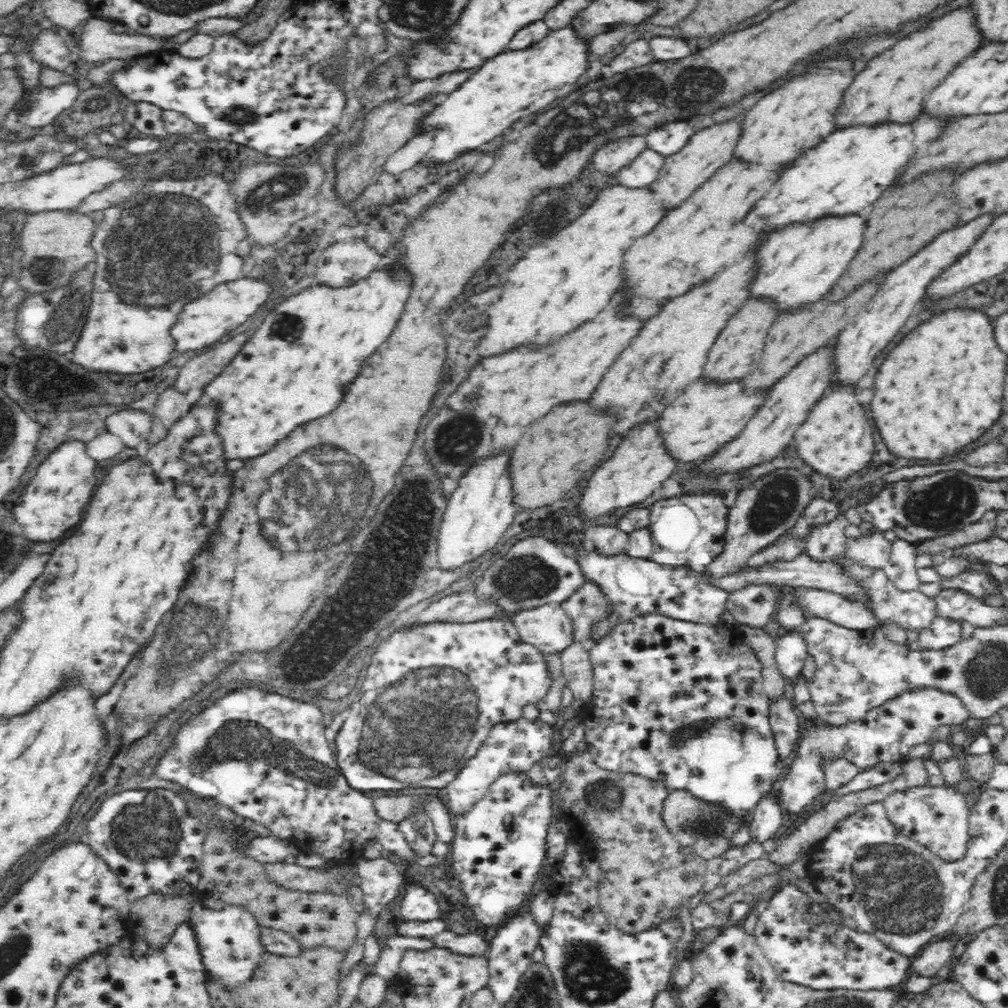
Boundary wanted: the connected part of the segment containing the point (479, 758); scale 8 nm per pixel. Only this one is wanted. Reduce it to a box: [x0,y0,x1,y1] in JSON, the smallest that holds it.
[426,718,556,817]

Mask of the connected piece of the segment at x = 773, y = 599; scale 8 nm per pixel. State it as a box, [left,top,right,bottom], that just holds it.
[726,585,777,627]

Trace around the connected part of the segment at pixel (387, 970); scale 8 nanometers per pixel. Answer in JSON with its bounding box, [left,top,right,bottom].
[375,935,436,983]

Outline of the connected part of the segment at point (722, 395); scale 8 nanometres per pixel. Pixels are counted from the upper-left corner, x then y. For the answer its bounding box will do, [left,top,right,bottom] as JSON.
[656,380,764,462]

